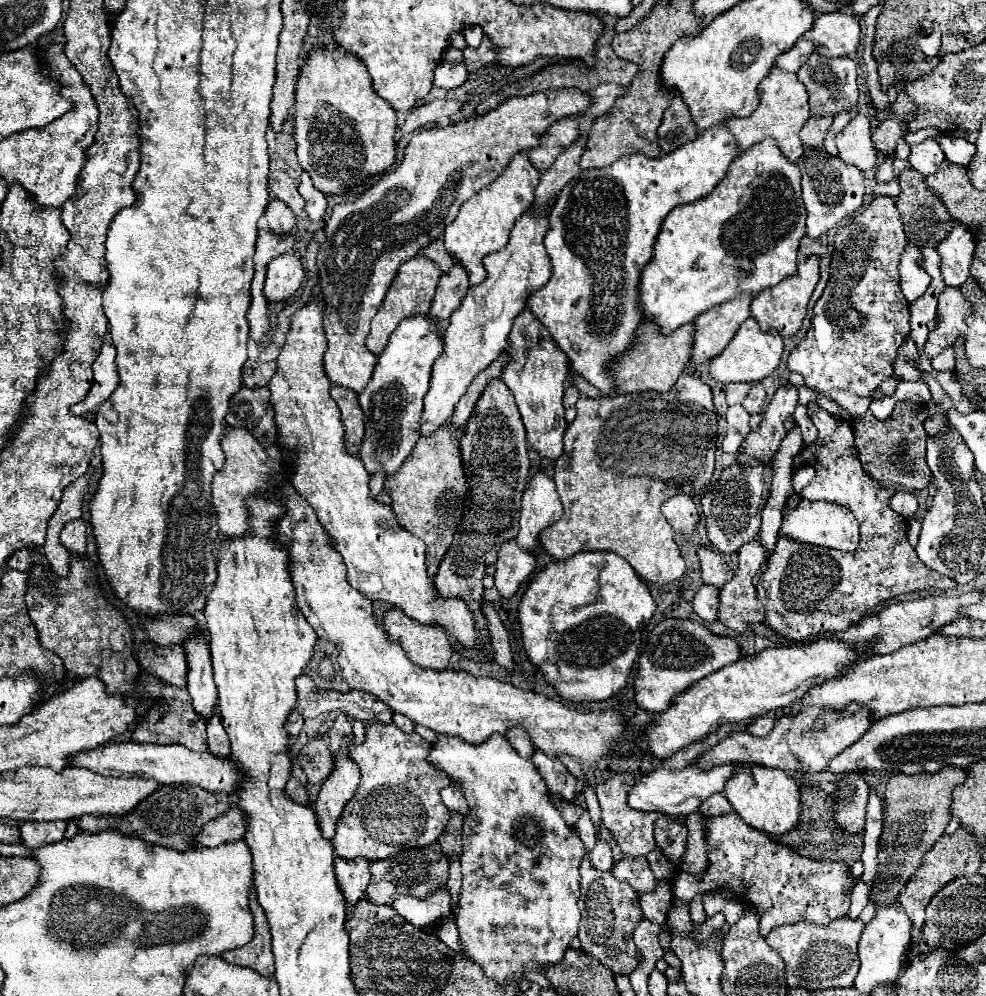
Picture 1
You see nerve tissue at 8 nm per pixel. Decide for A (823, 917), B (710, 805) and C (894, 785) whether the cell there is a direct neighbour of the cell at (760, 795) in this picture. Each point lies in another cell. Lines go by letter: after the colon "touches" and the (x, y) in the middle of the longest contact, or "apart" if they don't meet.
A: touches (747, 823)
B: touches (728, 801)
C: apart

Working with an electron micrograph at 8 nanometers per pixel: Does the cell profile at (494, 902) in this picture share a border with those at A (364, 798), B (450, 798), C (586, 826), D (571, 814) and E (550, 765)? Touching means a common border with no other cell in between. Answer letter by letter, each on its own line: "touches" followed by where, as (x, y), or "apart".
A: touches (436, 767)
B: touches (464, 796)
C: touches (580, 840)
D: touches (563, 819)
E: touches (541, 776)

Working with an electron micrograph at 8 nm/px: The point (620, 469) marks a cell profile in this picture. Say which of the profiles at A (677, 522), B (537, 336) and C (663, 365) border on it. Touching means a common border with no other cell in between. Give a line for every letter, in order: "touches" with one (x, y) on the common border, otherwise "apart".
A: touches (663, 514)
B: touches (562, 443)
C: touches (651, 390)

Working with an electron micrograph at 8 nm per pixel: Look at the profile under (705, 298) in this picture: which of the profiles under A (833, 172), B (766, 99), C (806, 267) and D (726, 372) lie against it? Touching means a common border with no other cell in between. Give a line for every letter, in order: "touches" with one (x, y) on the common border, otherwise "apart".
A: touches (801, 198)
B: touches (777, 147)
C: touches (771, 286)
D: touches (730, 341)

